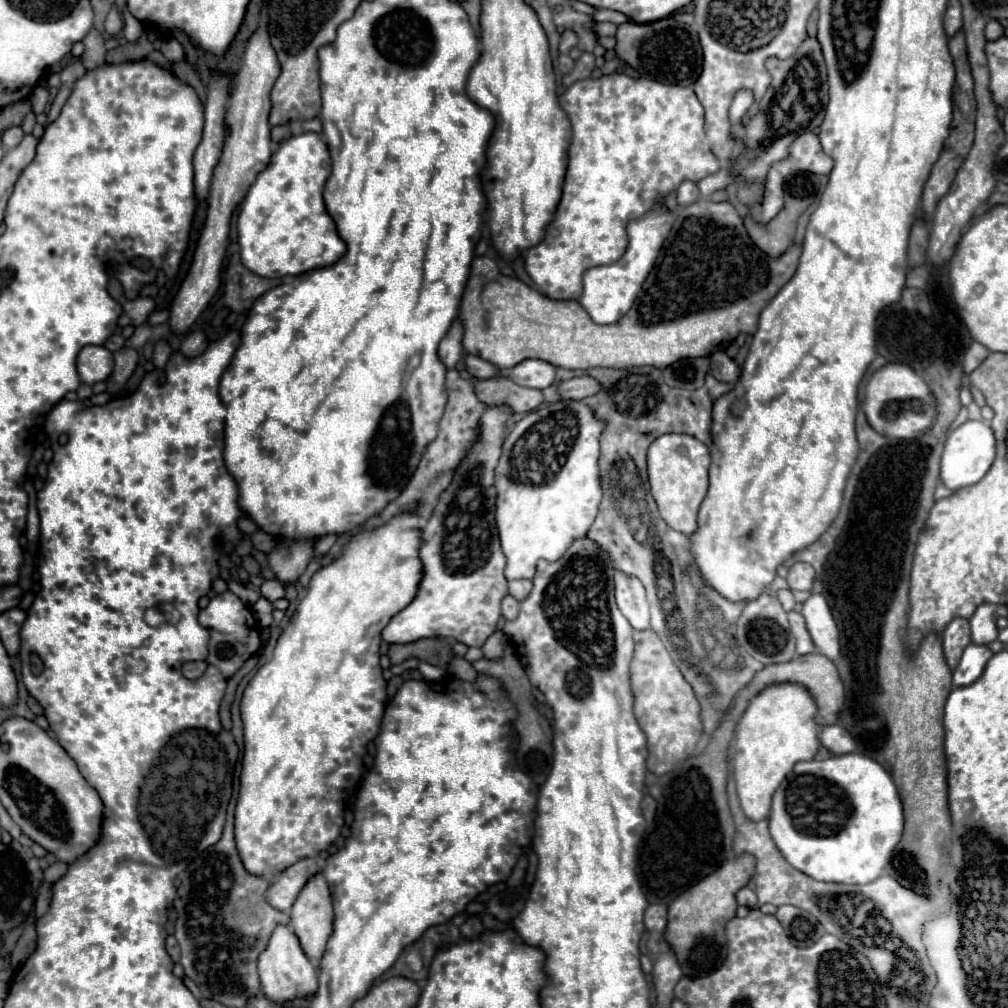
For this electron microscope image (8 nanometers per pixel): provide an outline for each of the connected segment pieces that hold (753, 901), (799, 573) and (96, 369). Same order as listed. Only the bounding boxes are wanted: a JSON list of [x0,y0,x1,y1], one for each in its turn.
[[737,887,757,909],[787,563,815,591],[77,345,113,385]]

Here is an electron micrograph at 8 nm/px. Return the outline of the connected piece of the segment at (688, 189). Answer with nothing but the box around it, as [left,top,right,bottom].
[677,181,701,207]

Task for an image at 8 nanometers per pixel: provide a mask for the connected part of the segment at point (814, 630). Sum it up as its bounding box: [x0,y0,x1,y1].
[801,595,839,661]

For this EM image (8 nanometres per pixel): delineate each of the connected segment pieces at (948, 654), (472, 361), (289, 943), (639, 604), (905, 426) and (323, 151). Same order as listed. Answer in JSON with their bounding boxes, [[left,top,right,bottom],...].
[[941,619,971,669],[465,355,499,379],[257,925,317,1005],[615,571,649,629],[863,363,935,439],[237,133,347,277]]

